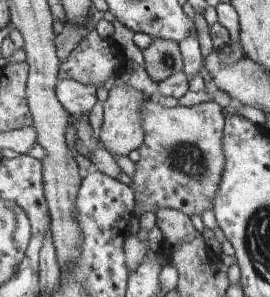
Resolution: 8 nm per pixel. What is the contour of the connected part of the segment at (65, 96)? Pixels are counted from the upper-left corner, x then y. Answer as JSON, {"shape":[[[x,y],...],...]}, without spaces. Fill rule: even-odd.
{"shape":[[[65,80],[61,81],[60,86],[57,87],[57,99],[64,104],[64,108],[71,115],[88,115],[98,100],[95,97],[95,91],[97,87],[93,85],[87,87],[87,84],[78,81]]]}

